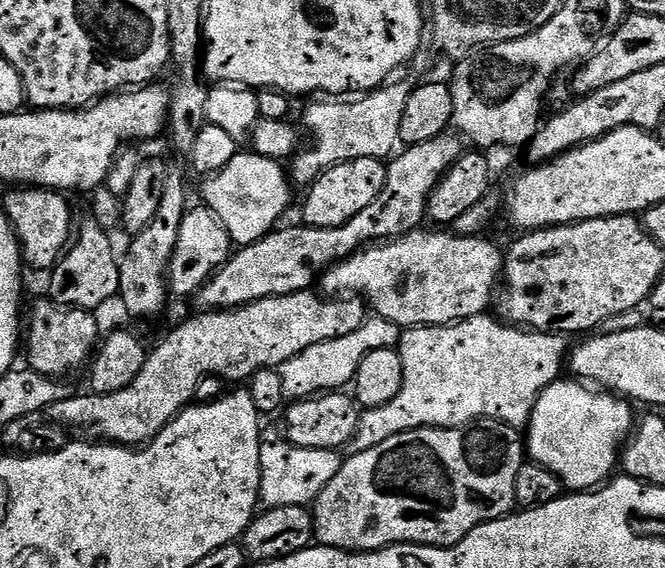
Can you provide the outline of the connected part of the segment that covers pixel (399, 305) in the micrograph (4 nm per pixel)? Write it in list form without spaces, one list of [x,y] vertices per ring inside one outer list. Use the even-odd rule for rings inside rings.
[[[417,230],[398,236],[384,243],[376,242],[355,252],[347,260],[340,260],[322,276],[323,291],[329,297],[340,298],[345,294],[363,294],[377,317],[388,320],[401,329],[424,328],[439,324],[454,324],[471,316],[483,316],[493,307],[494,297],[502,284],[505,253],[492,240],[483,235],[462,236],[452,230]]]

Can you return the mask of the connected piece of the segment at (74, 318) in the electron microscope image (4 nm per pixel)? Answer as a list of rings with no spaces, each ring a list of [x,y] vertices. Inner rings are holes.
[[[51,299],[40,300],[32,308],[32,321],[26,324],[27,367],[41,372],[43,376],[64,378],[67,372],[76,372],[93,359],[102,340],[97,313],[83,308],[57,310]]]

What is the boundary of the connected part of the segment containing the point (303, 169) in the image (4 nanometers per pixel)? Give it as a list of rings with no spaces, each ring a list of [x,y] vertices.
[[[396,83],[373,88],[359,98],[345,99],[348,100],[345,104],[340,98],[324,98],[321,104],[310,105],[304,112],[304,124],[316,132],[316,137],[308,149],[305,147],[296,152],[291,161],[292,168],[290,164],[291,179],[297,185],[311,186],[327,168],[336,164],[358,158],[384,160],[391,157],[401,147],[402,114],[406,111],[406,98],[410,91],[409,85]]]

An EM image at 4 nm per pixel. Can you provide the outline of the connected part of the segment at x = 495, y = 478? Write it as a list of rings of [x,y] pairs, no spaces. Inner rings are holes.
[[[482,419],[464,424],[460,428],[415,428],[409,432],[394,434],[394,438],[386,438],[386,442],[378,442],[378,446],[370,450],[351,453],[341,463],[338,474],[334,474],[330,481],[330,486],[326,486],[322,494],[318,494],[310,508],[315,543],[326,548],[340,548],[343,552],[376,552],[380,548],[389,548],[391,544],[431,544],[433,548],[449,548],[462,542],[462,538],[466,538],[470,530],[491,520],[501,520],[517,507],[514,482],[518,482],[518,470],[522,470],[525,463],[525,437],[501,420]]]

